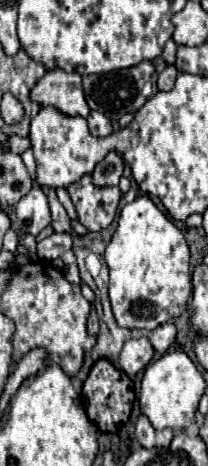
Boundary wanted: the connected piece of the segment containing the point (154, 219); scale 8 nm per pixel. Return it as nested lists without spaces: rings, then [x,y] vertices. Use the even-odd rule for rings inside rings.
[[[138,196],[122,208],[116,232],[106,246],[104,260],[110,270],[108,292],[118,326],[130,330],[154,330],[186,312],[192,296],[188,244],[180,228],[176,228],[148,196]],[[142,304],[156,310],[148,320],[144,320],[138,312]]]

